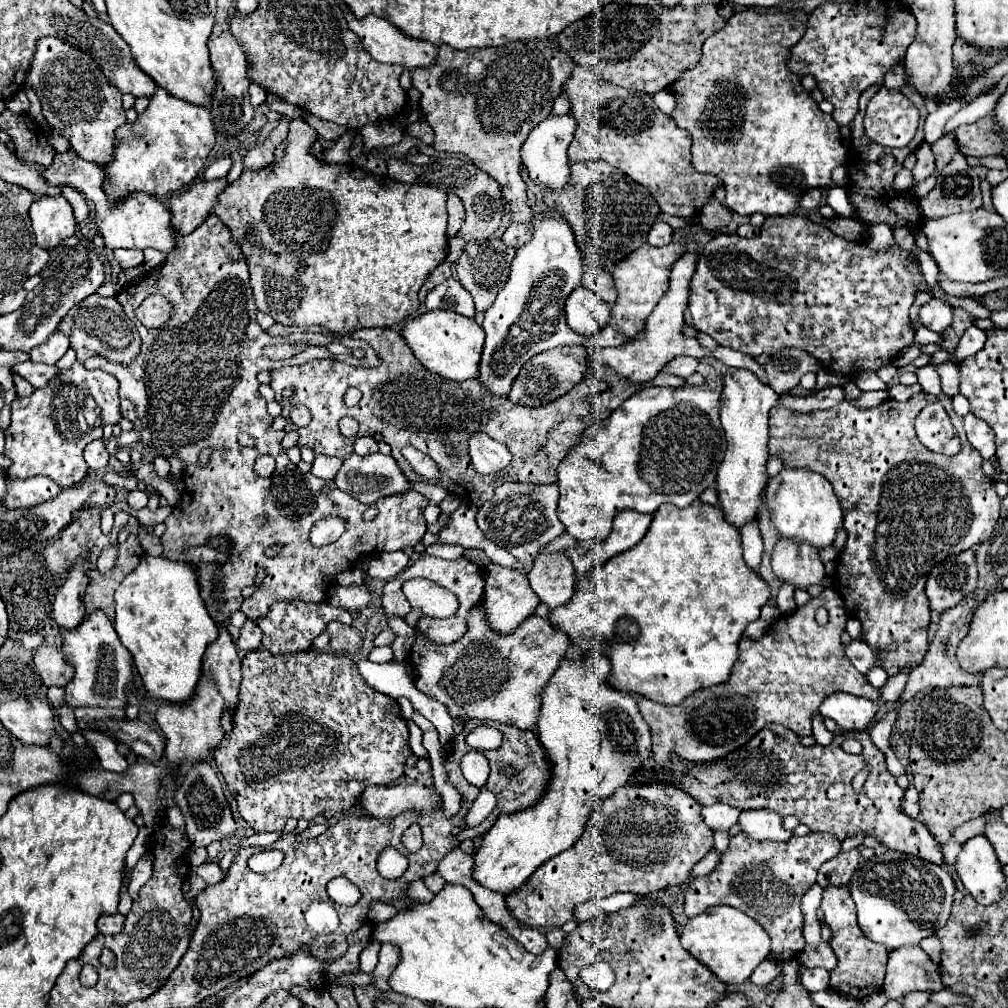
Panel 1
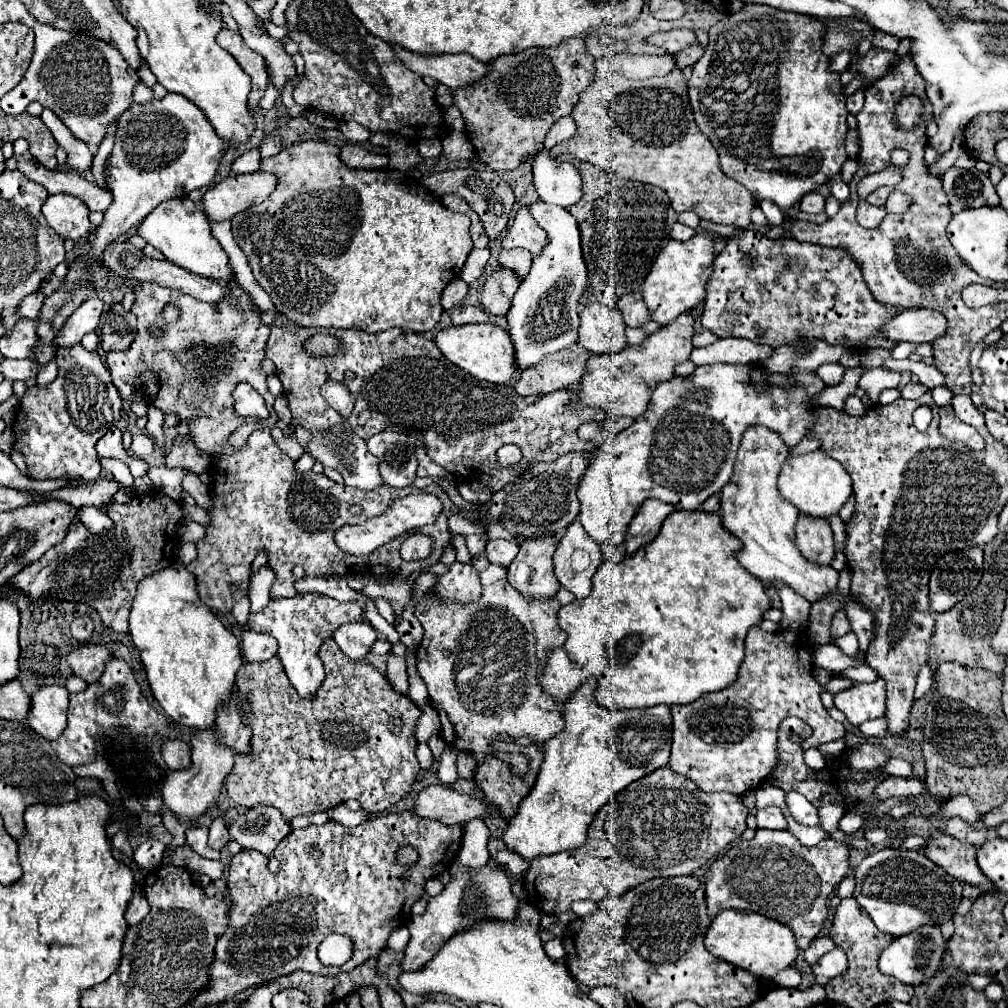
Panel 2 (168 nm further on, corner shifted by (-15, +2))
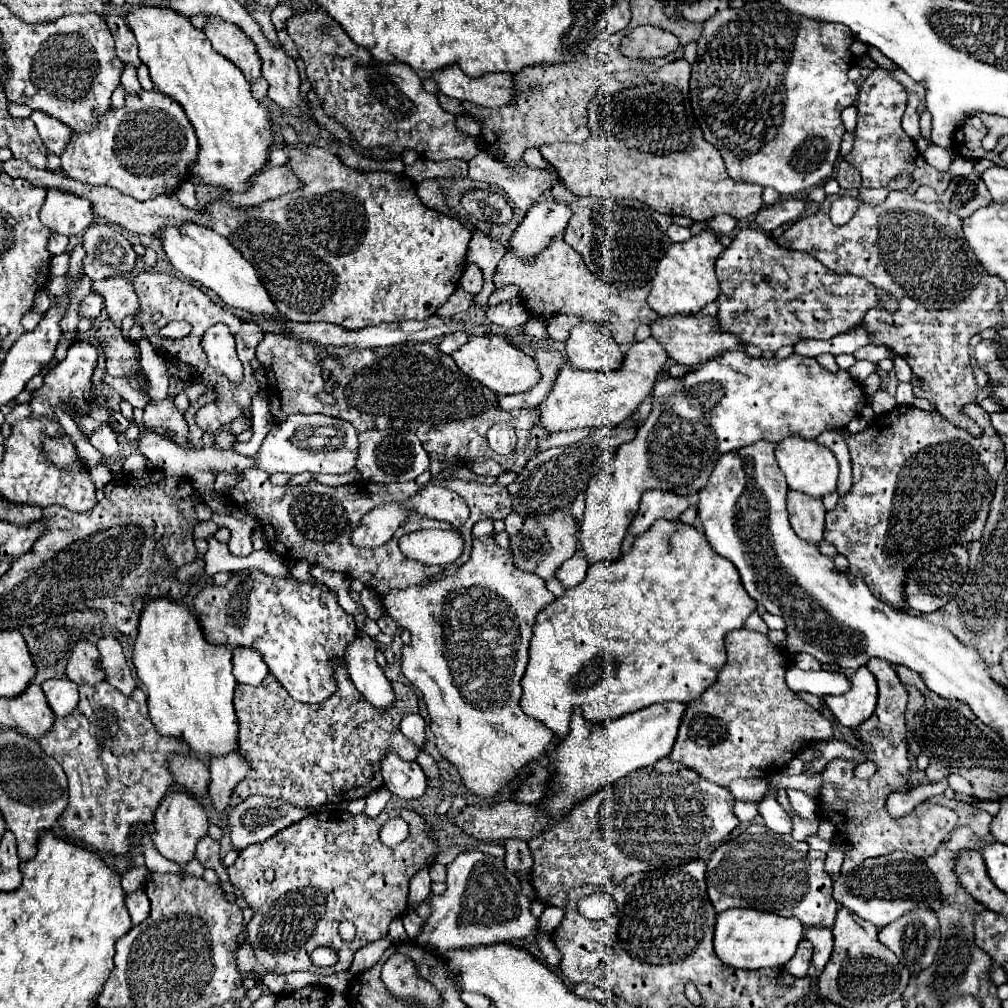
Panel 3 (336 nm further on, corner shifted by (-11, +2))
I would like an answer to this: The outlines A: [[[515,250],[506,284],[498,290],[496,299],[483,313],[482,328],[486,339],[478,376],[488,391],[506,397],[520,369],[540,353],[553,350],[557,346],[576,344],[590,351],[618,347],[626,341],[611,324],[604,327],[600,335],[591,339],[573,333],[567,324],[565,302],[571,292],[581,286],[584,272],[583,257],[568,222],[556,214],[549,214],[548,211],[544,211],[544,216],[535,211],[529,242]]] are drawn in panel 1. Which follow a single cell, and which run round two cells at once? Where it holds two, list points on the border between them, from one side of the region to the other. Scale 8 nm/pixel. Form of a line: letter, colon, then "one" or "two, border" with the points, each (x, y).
A: one

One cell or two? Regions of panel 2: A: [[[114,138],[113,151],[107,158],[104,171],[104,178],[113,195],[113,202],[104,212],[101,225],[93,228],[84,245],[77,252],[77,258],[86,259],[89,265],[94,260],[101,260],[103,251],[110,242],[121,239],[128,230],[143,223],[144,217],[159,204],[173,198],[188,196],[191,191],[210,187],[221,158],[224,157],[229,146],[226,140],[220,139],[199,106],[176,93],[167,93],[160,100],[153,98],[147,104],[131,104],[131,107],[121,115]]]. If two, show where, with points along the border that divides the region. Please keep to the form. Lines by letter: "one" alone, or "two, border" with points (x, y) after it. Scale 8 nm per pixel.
A: one

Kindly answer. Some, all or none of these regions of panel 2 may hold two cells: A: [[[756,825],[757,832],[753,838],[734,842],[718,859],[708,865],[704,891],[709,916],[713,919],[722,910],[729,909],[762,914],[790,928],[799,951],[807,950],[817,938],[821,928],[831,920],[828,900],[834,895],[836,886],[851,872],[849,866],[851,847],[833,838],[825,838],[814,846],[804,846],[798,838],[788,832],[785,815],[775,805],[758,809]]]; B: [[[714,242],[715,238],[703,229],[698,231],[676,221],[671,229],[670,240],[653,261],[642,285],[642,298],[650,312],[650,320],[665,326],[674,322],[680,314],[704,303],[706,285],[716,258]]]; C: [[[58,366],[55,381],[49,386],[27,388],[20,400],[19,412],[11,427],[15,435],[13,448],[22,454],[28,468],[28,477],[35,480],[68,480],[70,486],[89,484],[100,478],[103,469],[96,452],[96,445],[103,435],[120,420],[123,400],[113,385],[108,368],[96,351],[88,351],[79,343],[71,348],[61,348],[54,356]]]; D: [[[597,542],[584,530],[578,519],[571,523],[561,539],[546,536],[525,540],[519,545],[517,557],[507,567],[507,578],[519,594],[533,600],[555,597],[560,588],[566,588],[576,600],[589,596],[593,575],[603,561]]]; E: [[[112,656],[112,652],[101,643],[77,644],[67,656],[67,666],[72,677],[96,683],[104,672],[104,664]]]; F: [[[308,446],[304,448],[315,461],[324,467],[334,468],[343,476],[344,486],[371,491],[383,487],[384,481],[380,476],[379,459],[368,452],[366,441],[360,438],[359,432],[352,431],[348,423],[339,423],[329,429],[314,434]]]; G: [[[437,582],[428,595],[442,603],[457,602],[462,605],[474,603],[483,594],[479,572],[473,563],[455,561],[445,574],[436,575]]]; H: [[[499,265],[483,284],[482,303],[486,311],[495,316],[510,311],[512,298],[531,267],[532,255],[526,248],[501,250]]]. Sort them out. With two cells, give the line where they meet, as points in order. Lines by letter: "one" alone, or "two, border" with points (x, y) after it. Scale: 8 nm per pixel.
A: two, border (757, 829), (772, 829), (786, 829)
B: two, border (698, 231), (685, 241), (670, 239)
C: one
D: two, border (558, 539), (551, 559), (553, 573), (562, 587)
E: one
F: one
G: one
H: two, border (499, 265), (510, 267), (520, 280)

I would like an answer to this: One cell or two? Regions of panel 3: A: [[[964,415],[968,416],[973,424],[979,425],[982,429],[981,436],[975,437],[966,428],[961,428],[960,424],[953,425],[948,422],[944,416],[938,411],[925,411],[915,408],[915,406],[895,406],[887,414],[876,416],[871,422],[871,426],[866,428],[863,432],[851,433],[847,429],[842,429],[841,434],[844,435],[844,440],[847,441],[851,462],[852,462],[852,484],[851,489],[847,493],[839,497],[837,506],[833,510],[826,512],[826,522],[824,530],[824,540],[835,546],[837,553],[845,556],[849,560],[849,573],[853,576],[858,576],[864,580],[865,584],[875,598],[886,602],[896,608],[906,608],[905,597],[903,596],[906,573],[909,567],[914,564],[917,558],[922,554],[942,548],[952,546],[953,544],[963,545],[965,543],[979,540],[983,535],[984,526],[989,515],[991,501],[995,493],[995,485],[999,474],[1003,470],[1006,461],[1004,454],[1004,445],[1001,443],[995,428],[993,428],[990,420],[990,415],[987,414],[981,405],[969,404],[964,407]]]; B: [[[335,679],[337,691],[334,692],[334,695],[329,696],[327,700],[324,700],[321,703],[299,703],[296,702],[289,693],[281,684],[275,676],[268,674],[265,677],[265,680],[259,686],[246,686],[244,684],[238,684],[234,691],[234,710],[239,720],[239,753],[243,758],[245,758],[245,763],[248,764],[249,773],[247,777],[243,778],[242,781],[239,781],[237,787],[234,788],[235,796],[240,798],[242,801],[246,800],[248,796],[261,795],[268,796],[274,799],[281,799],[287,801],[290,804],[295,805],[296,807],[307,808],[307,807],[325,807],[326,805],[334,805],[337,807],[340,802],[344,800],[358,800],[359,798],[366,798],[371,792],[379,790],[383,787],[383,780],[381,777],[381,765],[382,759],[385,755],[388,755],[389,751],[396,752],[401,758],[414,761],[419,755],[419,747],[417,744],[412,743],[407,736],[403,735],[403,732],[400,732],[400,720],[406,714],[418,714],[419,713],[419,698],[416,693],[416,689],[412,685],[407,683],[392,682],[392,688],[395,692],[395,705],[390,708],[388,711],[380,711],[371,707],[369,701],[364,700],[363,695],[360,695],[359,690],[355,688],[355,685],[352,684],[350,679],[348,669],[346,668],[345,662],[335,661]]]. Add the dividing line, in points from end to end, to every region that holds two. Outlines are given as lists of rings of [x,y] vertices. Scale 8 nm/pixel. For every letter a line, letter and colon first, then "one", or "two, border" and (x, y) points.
A: one
B: one

